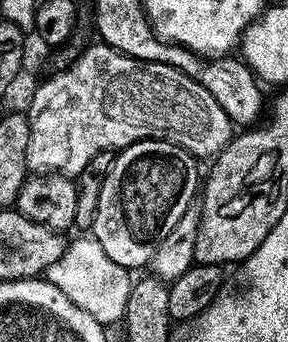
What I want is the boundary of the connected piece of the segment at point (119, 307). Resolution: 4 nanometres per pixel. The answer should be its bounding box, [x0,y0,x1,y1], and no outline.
[44,237,132,324]

